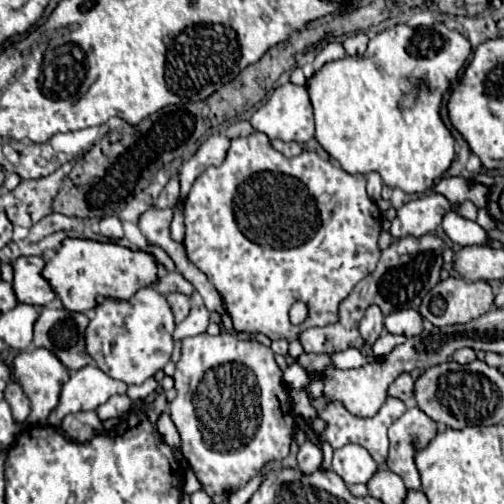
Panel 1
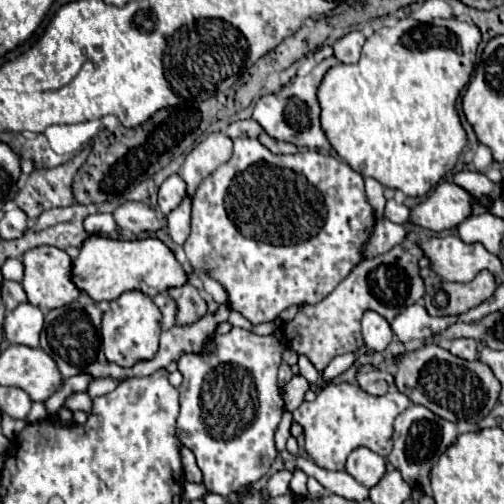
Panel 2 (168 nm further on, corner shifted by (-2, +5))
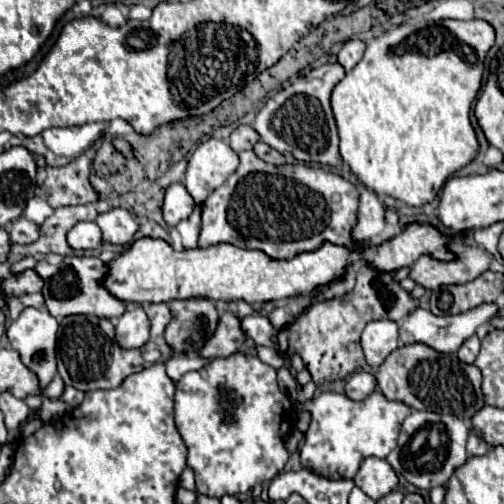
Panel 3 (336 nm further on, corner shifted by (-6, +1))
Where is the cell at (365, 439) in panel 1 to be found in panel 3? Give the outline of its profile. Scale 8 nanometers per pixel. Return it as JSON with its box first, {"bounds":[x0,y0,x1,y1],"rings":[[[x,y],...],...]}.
{"bounds":[299,390,411,478],"rings":[[[325,390],[319,398],[299,404],[303,412],[311,414],[309,430],[305,432],[305,444],[301,448],[301,464],[315,474],[325,478],[353,478],[359,470],[359,464],[367,456],[387,458],[389,452],[397,446],[399,426],[403,418],[411,414],[411,408],[403,402],[387,400],[379,390],[361,402],[351,400],[343,392]]]}

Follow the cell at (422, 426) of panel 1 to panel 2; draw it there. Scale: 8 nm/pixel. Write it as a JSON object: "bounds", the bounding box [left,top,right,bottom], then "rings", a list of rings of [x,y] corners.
{"bounds":[387,404,459,490],"rings":[[[411,404],[405,412],[401,412],[395,418],[395,436],[393,436],[393,450],[387,456],[387,462],[401,472],[403,480],[411,486],[411,488],[421,488],[427,490],[429,488],[429,472],[435,466],[435,462],[439,460],[439,456],[447,450],[447,446],[455,444],[455,438],[459,436],[457,424],[443,420],[439,416],[435,416],[431,410],[427,410],[425,406],[419,404]]]}

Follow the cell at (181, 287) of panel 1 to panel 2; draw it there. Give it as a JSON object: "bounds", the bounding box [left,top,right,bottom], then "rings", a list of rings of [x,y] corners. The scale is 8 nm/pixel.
{"bounds":[167,284,207,326],"rings":[[[185,284],[179,288],[169,288],[167,292],[177,304],[177,324],[179,326],[195,324],[199,318],[203,318],[203,314],[207,314],[207,302],[203,300],[201,292],[195,286]]]}

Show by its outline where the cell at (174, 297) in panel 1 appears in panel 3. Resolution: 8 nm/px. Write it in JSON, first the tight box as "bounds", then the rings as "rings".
{"bounds":[147,304,171,340],"rings":[[[151,304],[147,310],[147,316],[151,320],[151,338],[161,340],[165,334],[167,324],[171,322],[171,310],[167,304]]]}

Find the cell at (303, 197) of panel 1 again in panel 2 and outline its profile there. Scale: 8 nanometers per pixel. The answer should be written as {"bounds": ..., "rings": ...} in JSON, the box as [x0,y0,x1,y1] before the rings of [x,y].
{"bounds":[185,138,373,324],"rings":[[[237,138],[233,140],[233,158],[223,166],[219,166],[209,178],[205,178],[193,196],[193,220],[191,220],[191,234],[185,242],[185,254],[197,272],[205,272],[217,282],[221,282],[221,286],[229,294],[229,306],[233,310],[241,312],[249,322],[261,324],[261,322],[273,322],[285,308],[293,304],[317,304],[329,292],[333,292],[335,286],[363,260],[363,246],[367,244],[371,232],[373,232],[373,208],[365,198],[361,174],[355,172],[349,164],[333,156],[323,156],[313,150],[301,150],[289,156],[275,156],[257,138]]]}

